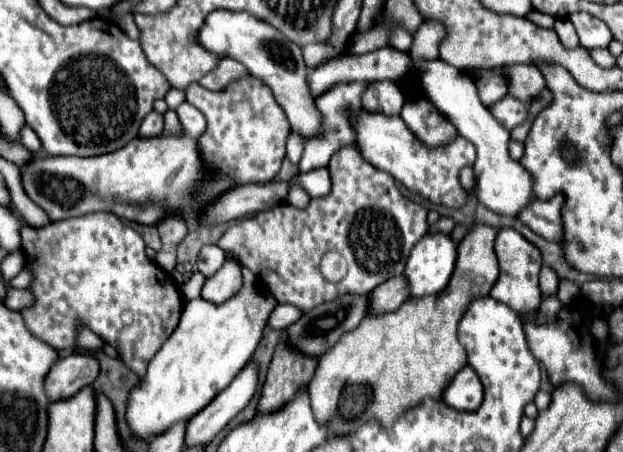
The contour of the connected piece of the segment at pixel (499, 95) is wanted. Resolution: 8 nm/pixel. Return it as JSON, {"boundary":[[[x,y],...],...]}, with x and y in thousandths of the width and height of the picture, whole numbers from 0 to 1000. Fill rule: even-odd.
{"boundary":[[[775,153],[766,157],[766,197],[769,197],[769,215],[775,223],[778,237],[788,237],[795,223],[804,223],[811,215],[811,192],[807,179],[801,170],[791,166],[788,153]]]}

